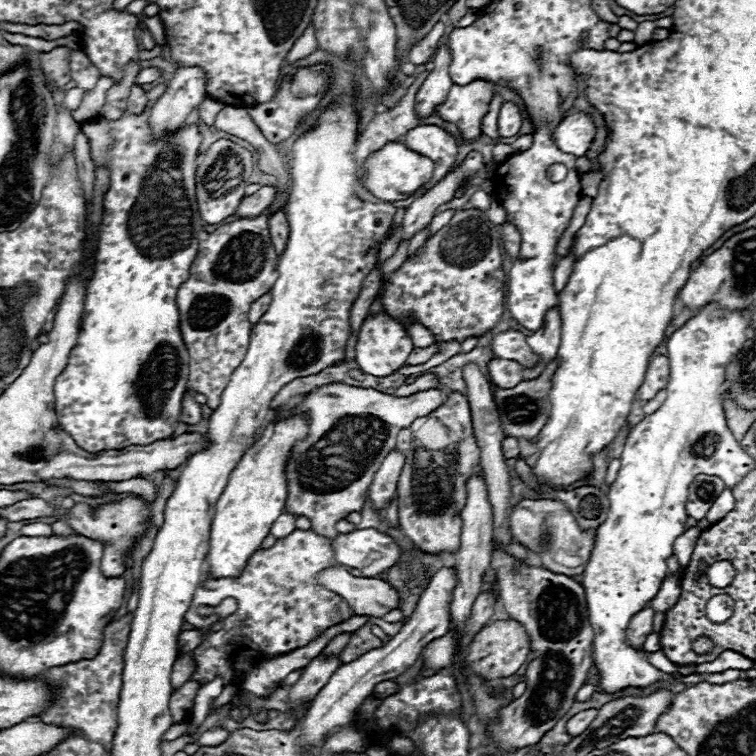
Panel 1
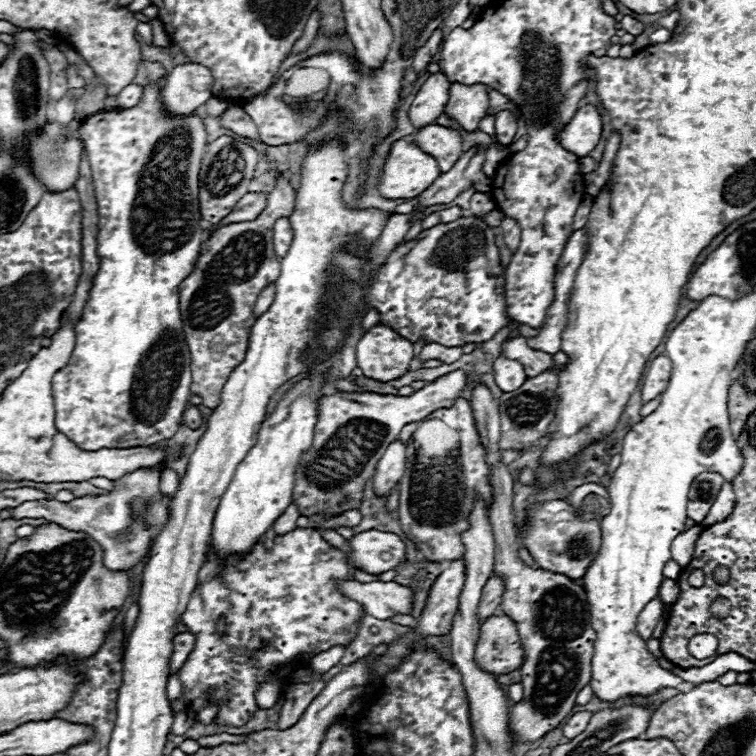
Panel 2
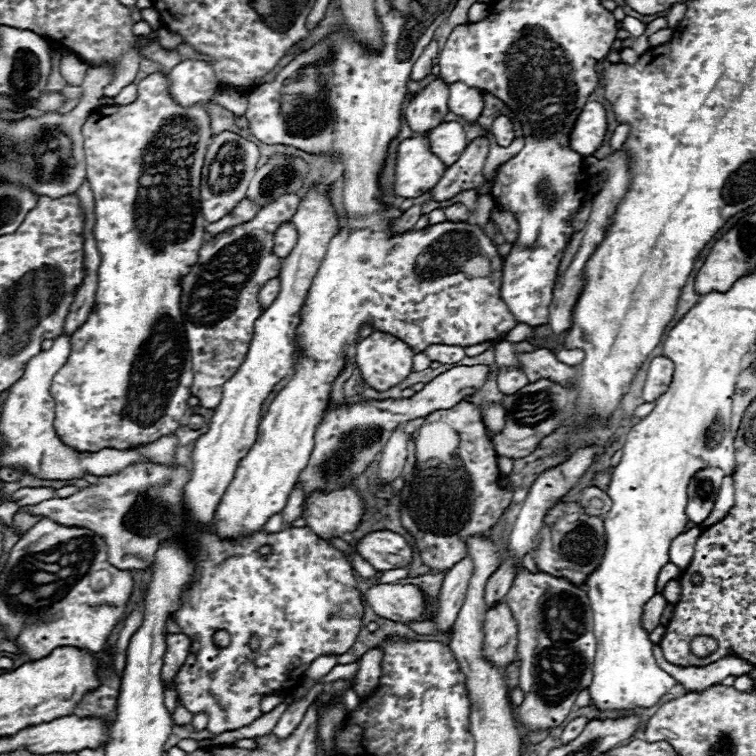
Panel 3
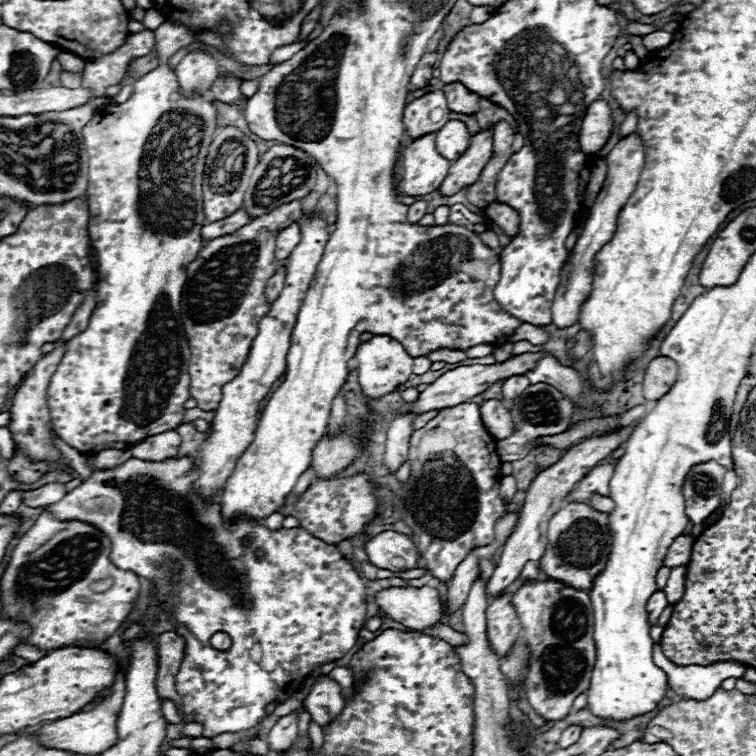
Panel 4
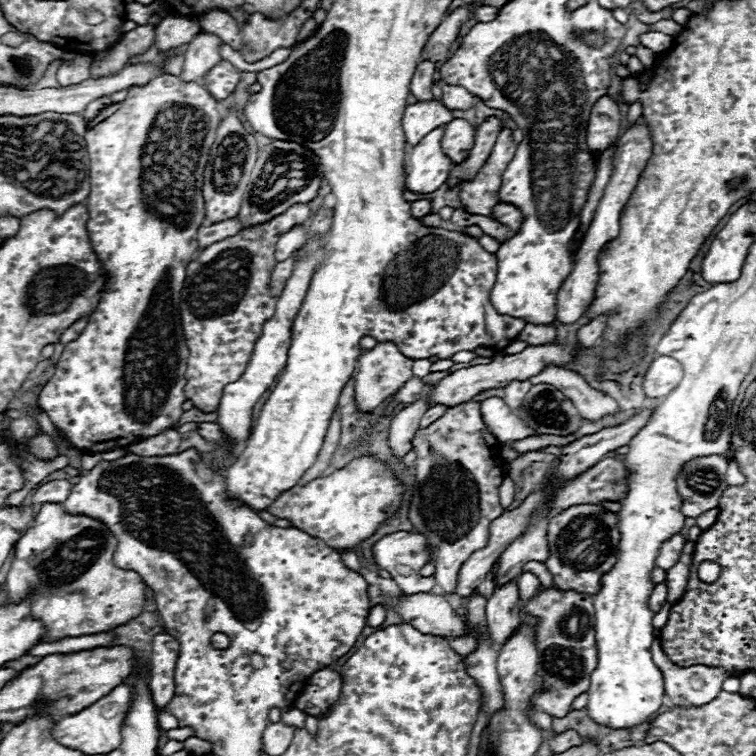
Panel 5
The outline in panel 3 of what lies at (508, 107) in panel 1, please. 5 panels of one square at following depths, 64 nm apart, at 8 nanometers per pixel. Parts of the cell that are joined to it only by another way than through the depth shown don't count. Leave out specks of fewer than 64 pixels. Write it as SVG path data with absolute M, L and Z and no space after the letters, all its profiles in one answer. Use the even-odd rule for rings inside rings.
M504 114L494 120L490 132L496 136L496 142L498 142L500 146L508 146L508 144L516 138L516 136L514 136L514 124L512 124L512 120L510 120L508 116L504 116Z

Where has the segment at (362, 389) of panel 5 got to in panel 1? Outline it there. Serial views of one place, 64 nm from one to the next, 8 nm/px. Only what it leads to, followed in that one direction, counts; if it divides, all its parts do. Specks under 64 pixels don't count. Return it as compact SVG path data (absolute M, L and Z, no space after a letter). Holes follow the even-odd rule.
M386 312L380 314L368 314L360 326L358 332L358 342L356 342L356 362L362 372L372 374L372 376L390 376L394 370L402 368L406 364L406 358L410 356L414 344L412 338L408 336L404 324L396 318L392 318Z

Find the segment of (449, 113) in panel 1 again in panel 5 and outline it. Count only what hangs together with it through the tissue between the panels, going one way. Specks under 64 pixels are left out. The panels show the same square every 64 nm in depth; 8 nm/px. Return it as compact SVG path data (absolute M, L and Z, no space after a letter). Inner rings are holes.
M444 84L442 86L442 102L448 110L468 110L470 106L476 104L476 96L470 94L462 86L452 86Z

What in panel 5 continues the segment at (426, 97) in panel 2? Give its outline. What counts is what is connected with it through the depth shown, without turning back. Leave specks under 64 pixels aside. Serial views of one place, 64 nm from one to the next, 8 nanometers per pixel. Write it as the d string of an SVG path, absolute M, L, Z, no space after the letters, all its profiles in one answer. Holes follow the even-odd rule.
M426 100L408 104L402 116L402 128L406 134L406 140L410 146L418 144L428 132L432 132L438 126L444 126L454 120L452 110L448 110L442 100Z

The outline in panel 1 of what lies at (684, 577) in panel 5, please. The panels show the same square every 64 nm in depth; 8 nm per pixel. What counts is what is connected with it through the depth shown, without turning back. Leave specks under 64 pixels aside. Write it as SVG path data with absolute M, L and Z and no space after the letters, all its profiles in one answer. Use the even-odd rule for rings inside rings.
M680 566L676 574L670 574L664 584L660 586L660 592L652 598L652 604L650 608L656 608L656 616L654 616L654 632L660 632L662 630L662 624L664 624L664 614L676 604L682 588L680 588L680 576L684 574L684 568L686 566Z

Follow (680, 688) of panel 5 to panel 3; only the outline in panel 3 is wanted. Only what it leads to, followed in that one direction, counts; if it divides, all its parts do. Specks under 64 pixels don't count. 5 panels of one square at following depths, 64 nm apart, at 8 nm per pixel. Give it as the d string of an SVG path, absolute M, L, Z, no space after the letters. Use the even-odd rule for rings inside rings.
M658 644L652 646L654 658L660 664L660 668L664 668L672 678L676 678L678 684L682 684L688 692L702 692L708 686L720 684L726 676L742 676L748 674L754 666L748 664L746 660L740 660L738 656L724 656L724 660L716 660L708 666L690 666L690 668L682 668L676 664L670 664L664 656Z

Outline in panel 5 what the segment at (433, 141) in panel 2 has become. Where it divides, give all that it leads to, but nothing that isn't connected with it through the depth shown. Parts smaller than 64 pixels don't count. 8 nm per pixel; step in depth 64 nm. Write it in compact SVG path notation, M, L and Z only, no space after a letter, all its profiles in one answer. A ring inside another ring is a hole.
M456 118L444 126L444 136L440 140L440 146L444 154L454 164L458 164L468 158L468 152L474 144L474 136L476 136L476 130L466 120Z

